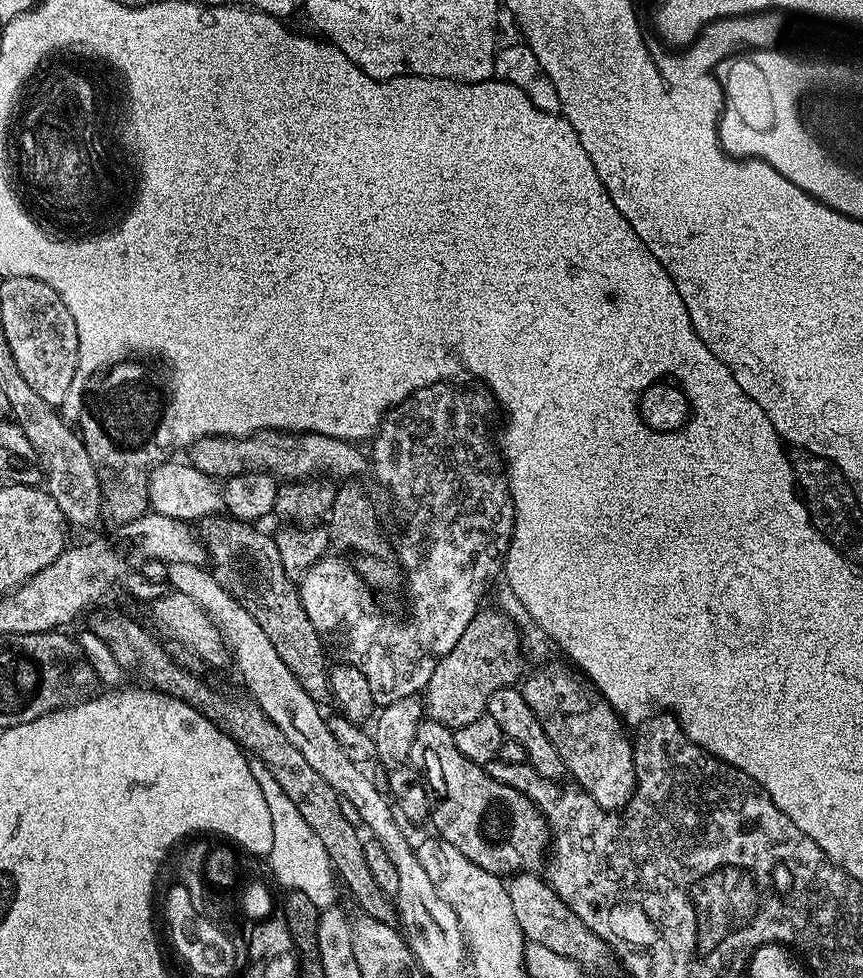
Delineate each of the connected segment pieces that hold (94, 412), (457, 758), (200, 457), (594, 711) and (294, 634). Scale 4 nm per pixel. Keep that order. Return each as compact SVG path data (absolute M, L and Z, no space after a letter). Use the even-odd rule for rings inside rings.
M94 394L90 408L81 412L78 426L86 451L98 469L105 509L107 513L109 510L114 519L122 522L121 525L126 526L149 511L148 474L159 463L163 463L166 456L154 438L142 442L132 440L133 444L127 445L109 439L102 430L103 418L104 412L100 413L100 397Z
M423 719L416 731L412 743L411 763L418 766L430 793L430 824L436 827L435 835L441 840L450 842L470 862L482 866L482 870L492 872L504 878L509 874L532 872L545 859L550 848L550 829L548 819L540 812L540 807L526 794L514 790L514 786L506 786L506 782L498 782L498 778L488 776L487 767L470 762L466 754L454 746L453 729L447 728L436 720Z
M257 432L251 436L203 436L191 445L191 464L213 478L231 478L247 472L266 472L288 482L309 478L335 478L343 482L359 477L359 472L369 471L370 460L359 452L351 440L339 440L326 434L305 432ZM337 476L337 477L336 477Z
M544 664L532 677L529 675L522 684L524 697L564 759L567 775L588 792L598 806L622 810L636 788L633 741L629 733L628 736L624 733L625 725L608 701L564 664Z
M232 522L228 536L220 536L213 542L216 557L211 567L216 581L238 603L246 606L250 614L254 614L254 622L266 630L266 638L274 642L274 650L278 650L278 658L290 666L290 674L302 682L302 690L306 690L306 694L317 702L327 701L332 691L328 677L330 660L324 657L326 645L320 639L318 630L314 630L314 622L310 622L310 617L306 615L297 581L291 580L282 566L275 535L267 536L256 528L259 527L248 522Z

